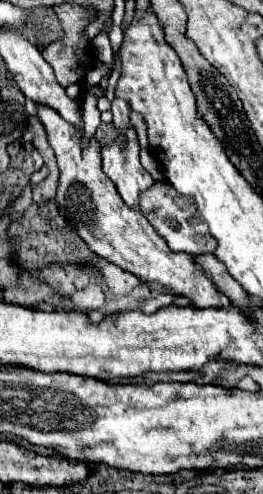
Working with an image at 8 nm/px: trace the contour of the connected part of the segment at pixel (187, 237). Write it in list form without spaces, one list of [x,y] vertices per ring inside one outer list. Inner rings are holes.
[[[156,182],[150,190],[140,194],[140,206],[142,206],[144,216],[150,218],[156,232],[168,242],[170,250],[186,252],[186,254],[192,254],[192,256],[216,250],[216,240],[208,234],[208,226],[202,220],[190,224],[190,216],[196,212],[196,206],[194,206],[192,198],[178,194],[172,188],[170,182]]]

